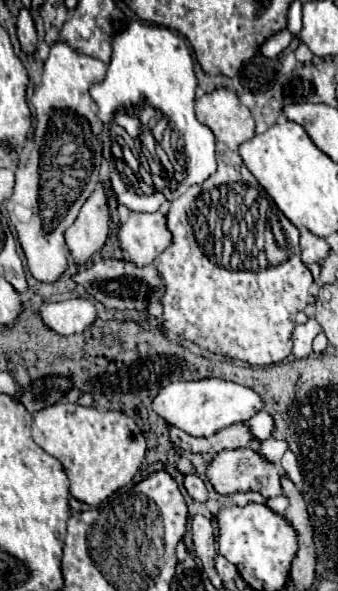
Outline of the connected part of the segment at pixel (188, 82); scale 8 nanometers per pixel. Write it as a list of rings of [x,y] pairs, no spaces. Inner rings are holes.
[[[135,20],[115,34],[113,56],[107,66],[107,74],[101,82],[89,88],[89,94],[95,100],[99,108],[97,116],[103,122],[103,132],[99,138],[103,142],[103,156],[111,164],[109,168],[111,190],[115,194],[115,200],[121,206],[129,208],[131,212],[157,212],[161,204],[165,202],[165,196],[157,190],[151,190],[151,188],[147,190],[145,188],[147,184],[137,176],[137,172],[133,172],[133,168],[137,166],[129,164],[129,150],[125,142],[121,140],[117,126],[113,124],[113,116],[117,108],[119,106],[143,106],[143,104],[159,108],[169,118],[171,128],[177,130],[183,138],[185,158],[179,156],[179,160],[187,160],[189,168],[199,170],[199,182],[205,182],[217,170],[215,136],[207,126],[203,126],[195,118],[195,90],[197,90],[197,78],[194,72],[194,59],[185,40],[175,31]],[[115,170],[121,172],[119,174],[121,178],[115,178],[113,174]]]

